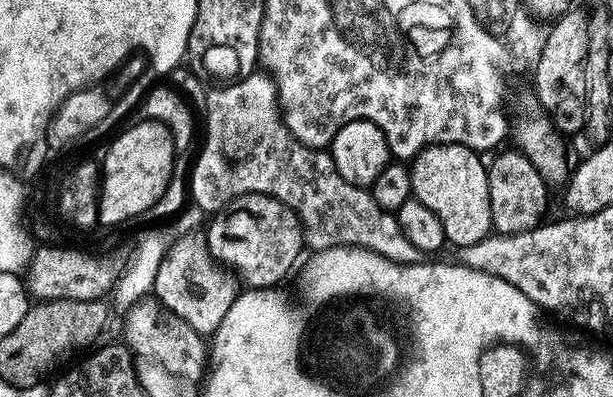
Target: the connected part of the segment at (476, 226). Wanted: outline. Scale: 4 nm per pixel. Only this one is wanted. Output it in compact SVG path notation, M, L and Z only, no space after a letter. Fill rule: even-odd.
M430 144L411 161L412 194L421 200L442 222L444 239L457 249L485 240L493 231L488 189L488 169L473 149L461 144Z

